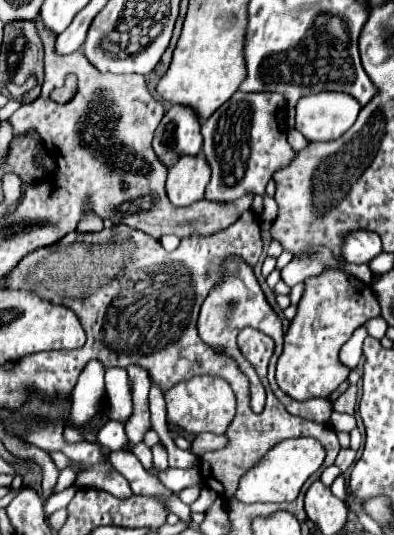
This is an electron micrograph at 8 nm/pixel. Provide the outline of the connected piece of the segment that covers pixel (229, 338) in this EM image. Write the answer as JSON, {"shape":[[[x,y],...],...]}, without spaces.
{"shape":[[[239,256],[235,258],[225,258],[221,262],[221,268],[223,268],[223,278],[219,284],[215,284],[209,292],[209,296],[205,298],[203,306],[201,306],[201,314],[199,314],[199,320],[197,320],[197,330],[199,330],[199,336],[211,344],[211,348],[215,348],[215,352],[221,352],[225,354],[227,358],[233,358],[237,364],[239,364],[239,370],[249,378],[249,392],[251,392],[251,410],[255,414],[259,414],[265,406],[265,388],[261,384],[261,380],[257,378],[253,366],[243,358],[243,354],[239,352],[237,348],[237,334],[243,330],[243,328],[255,328],[267,336],[273,338],[275,342],[275,352],[270,359],[268,365],[268,379],[273,394],[281,400],[281,404],[285,406],[285,410],[293,416],[301,416],[301,418],[307,418],[307,420],[313,420],[313,422],[329,422],[329,416],[333,412],[333,406],[327,402],[327,398],[321,398],[321,404],[301,404],[297,400],[291,400],[291,396],[287,396],[279,386],[277,386],[277,380],[275,380],[275,364],[277,364],[277,358],[283,350],[284,332],[283,326],[281,326],[281,320],[277,318],[277,314],[273,312],[273,308],[267,304],[265,300],[265,294],[261,292],[259,284],[257,284],[257,278],[253,274],[253,268]]]}

